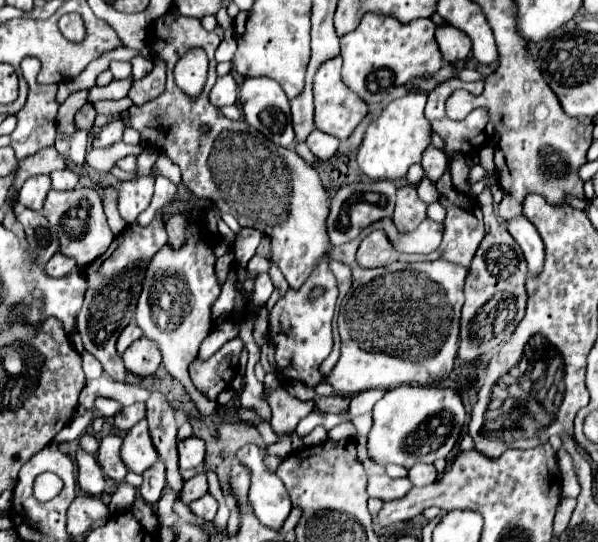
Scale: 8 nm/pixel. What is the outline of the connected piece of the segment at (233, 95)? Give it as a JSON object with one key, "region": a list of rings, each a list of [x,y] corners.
{"region":[[[231,74],[219,76],[213,90],[211,90],[211,94],[209,94],[209,98],[211,98],[211,104],[215,104],[217,108],[235,104],[235,100],[237,100],[237,82],[235,82],[235,78]]]}

